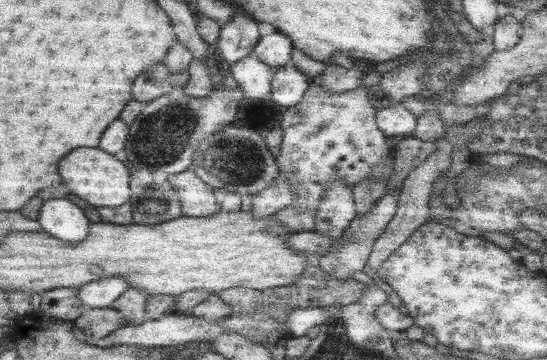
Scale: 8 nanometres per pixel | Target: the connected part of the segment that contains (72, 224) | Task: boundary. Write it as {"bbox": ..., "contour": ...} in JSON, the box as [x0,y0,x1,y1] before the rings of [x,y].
{"bbox":[36,200,90,246],"contour":[[[48,200],[40,206],[40,212],[36,216],[36,222],[40,224],[42,234],[52,236],[58,242],[76,246],[84,242],[90,220],[84,216],[84,210],[74,206],[68,200]]]}

